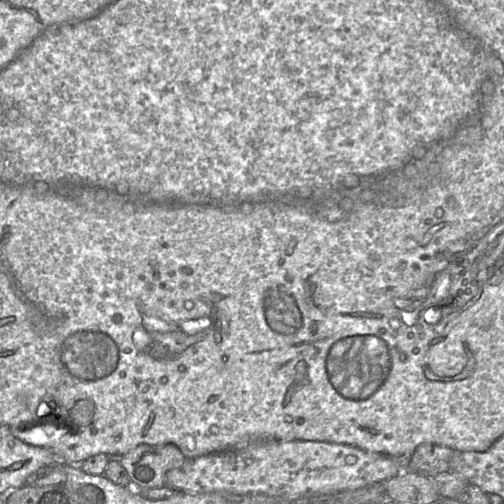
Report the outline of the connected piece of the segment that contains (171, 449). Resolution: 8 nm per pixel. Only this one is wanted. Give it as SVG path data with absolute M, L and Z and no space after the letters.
M142 444L118 458L136 490L164 486L166 474L186 460L174 444Z

